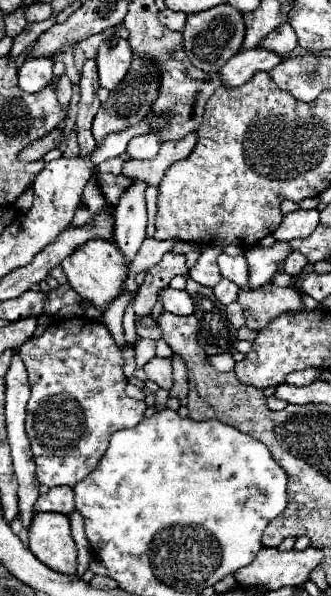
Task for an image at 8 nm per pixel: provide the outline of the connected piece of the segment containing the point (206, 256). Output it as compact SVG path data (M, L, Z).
M205 247L201 257L197 259L195 267L191 269L189 277L195 279L197 283L205 285L205 287L215 287L219 281L221 281L221 273L219 273L219 267L217 267L217 257L221 253L229 253L229 255L239 255L239 247Z

